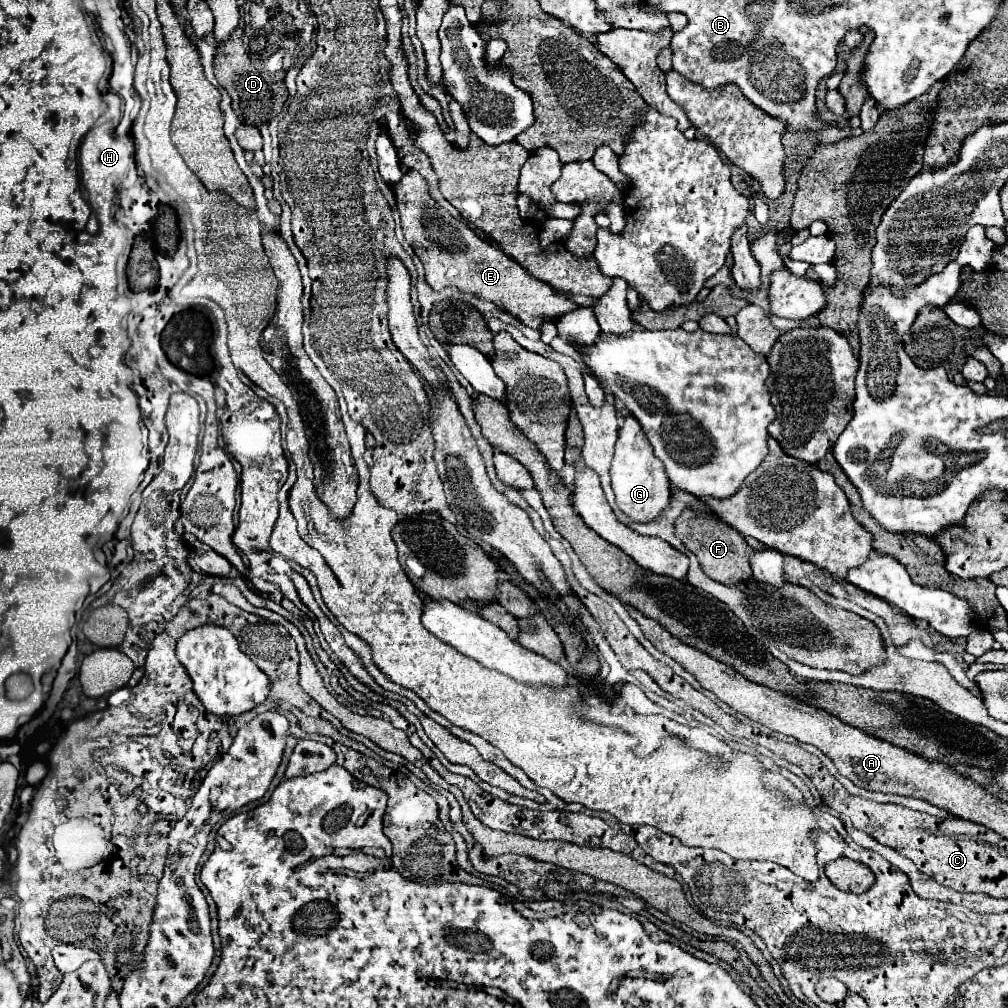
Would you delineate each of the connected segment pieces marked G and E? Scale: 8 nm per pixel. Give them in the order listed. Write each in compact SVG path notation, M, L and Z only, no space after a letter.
M628 415L624 425L620 427L620 437L616 441L616 453L614 453L612 467L610 467L610 477L612 477L612 489L616 495L618 507L624 513L628 513L634 521L650 521L662 509L668 507L668 499L670 499L668 475L660 459L656 459L652 445L648 443L648 437L644 435L636 419L632 419L632 415Z
M406 171L394 187L396 207L400 211L406 241L420 257L426 269L426 281L432 289L456 285L464 293L474 293L482 299L494 301L500 309L510 311L526 327L540 329L546 321L556 321L560 315L578 307L566 295L556 293L550 285L530 277L512 257L502 249L480 239L466 223L454 219L428 193L428 183L418 171Z

